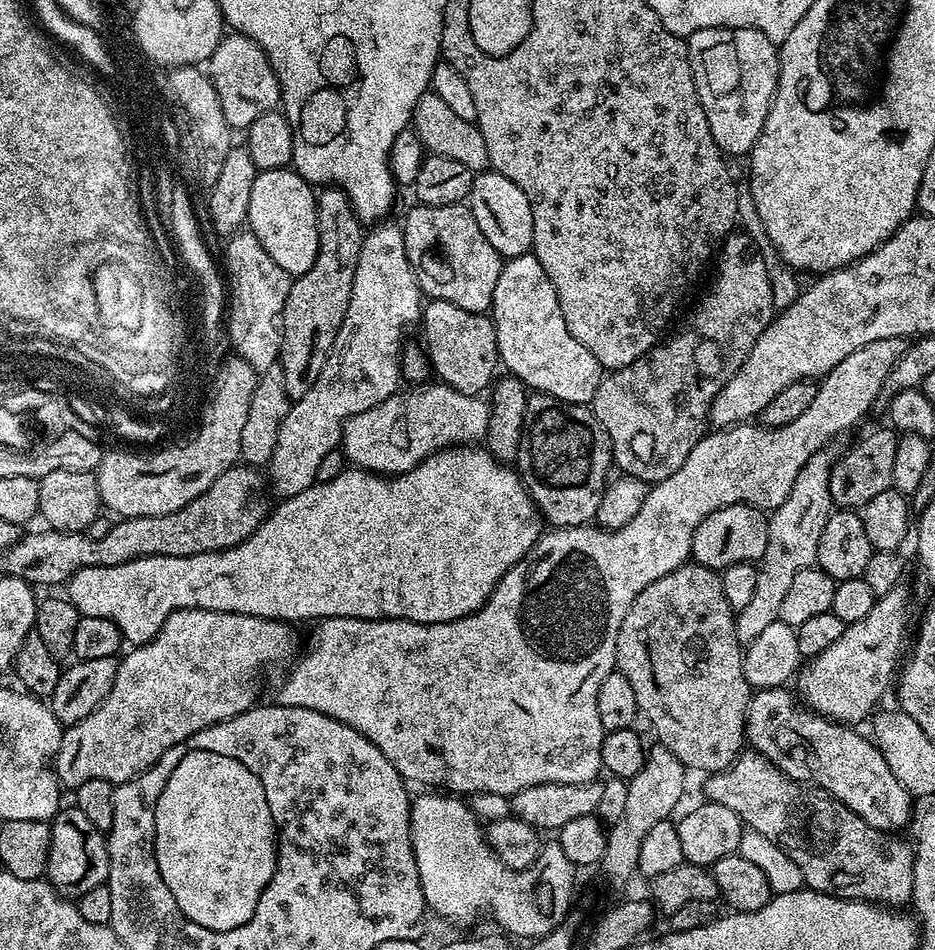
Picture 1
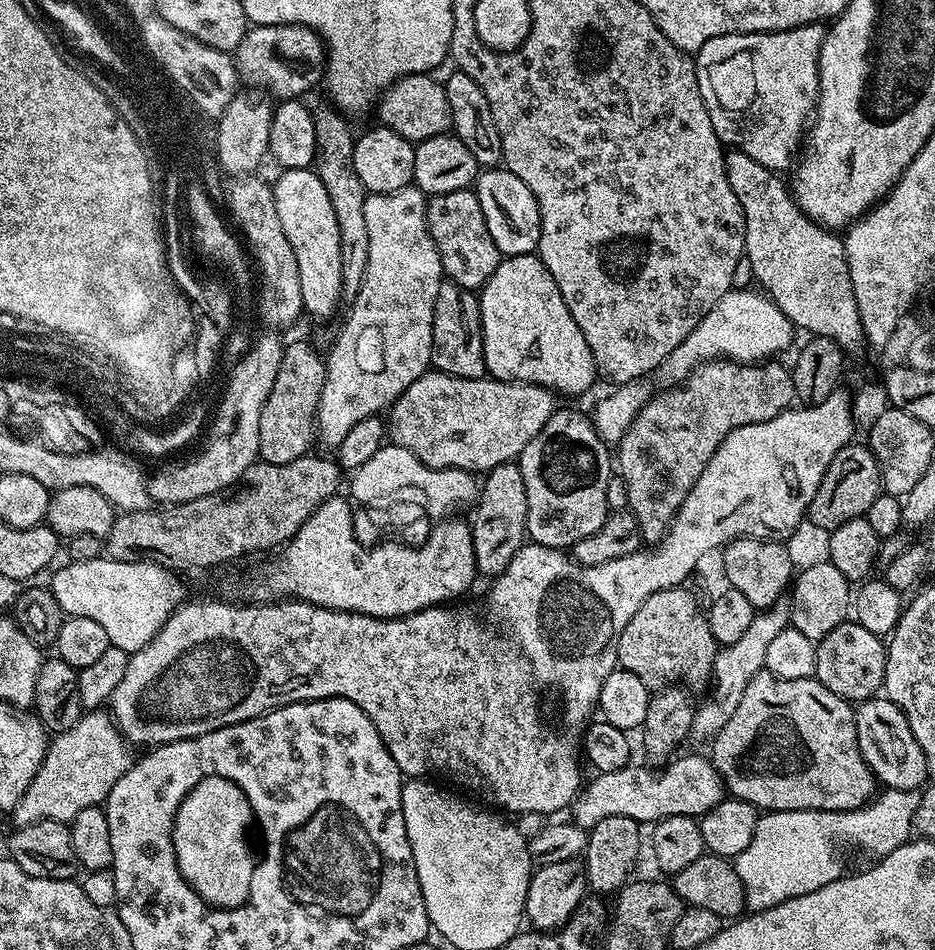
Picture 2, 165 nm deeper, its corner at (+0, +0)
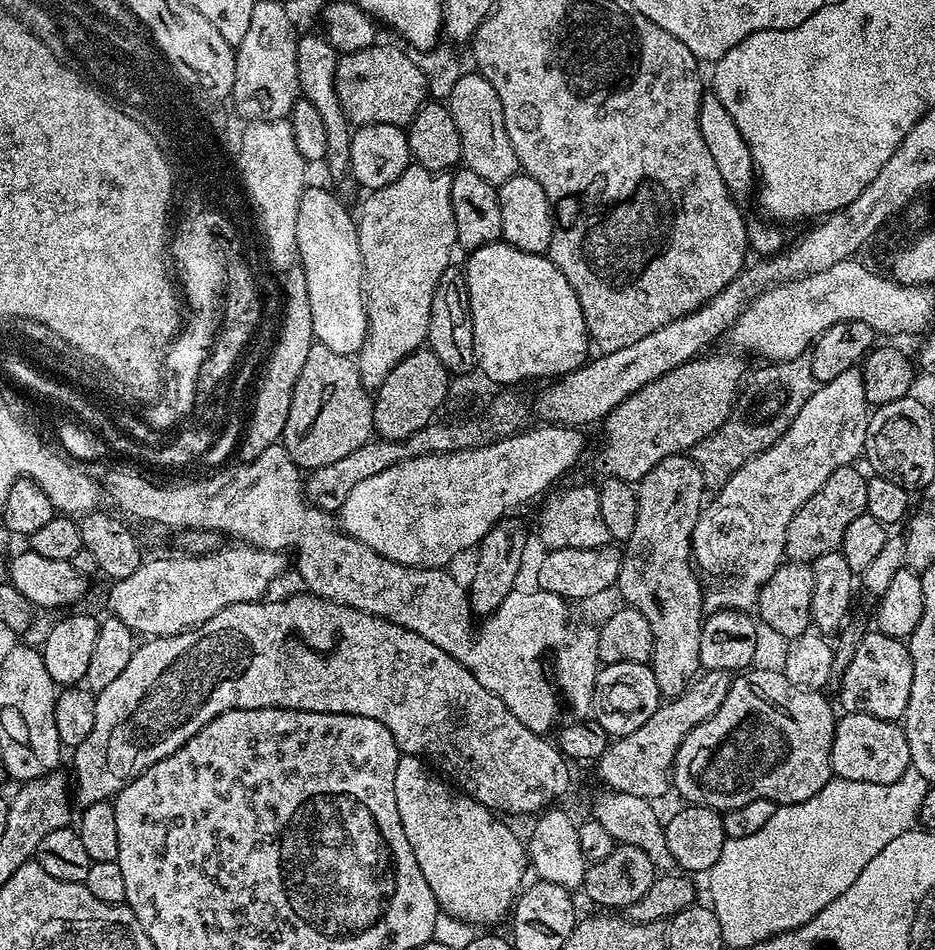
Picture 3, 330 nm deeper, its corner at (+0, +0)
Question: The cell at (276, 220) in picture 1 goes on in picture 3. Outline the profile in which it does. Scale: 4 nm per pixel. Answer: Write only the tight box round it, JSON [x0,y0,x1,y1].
[298,187,368,357]

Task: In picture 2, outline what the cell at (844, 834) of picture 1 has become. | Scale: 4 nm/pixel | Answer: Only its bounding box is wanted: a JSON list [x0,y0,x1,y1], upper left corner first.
[570,755,725,830]

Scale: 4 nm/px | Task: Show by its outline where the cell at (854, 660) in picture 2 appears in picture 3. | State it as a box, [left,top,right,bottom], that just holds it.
[838,630,914,722]

